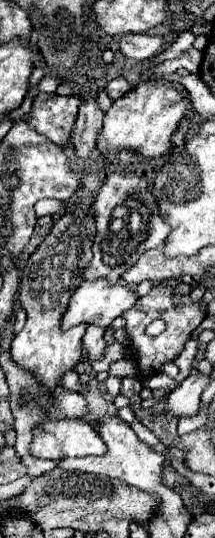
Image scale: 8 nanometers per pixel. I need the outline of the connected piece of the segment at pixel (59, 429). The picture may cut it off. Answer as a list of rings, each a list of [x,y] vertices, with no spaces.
[[[48,419],[34,427],[30,453],[38,459],[104,455],[106,445],[84,419]]]

